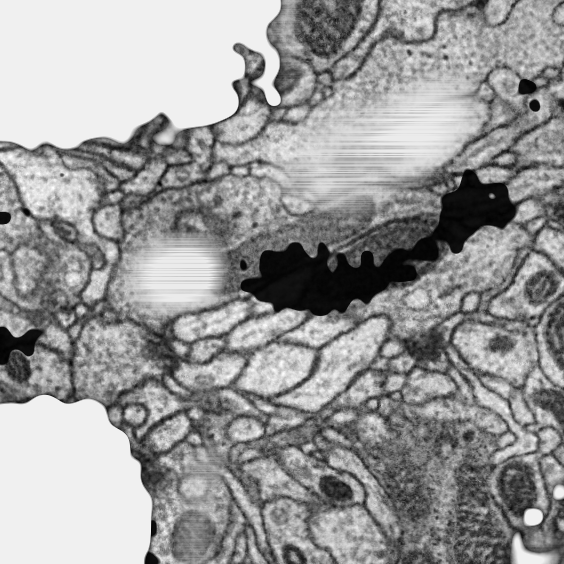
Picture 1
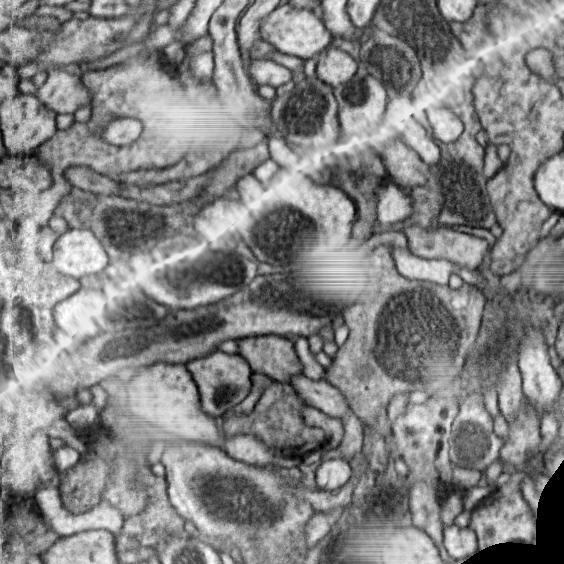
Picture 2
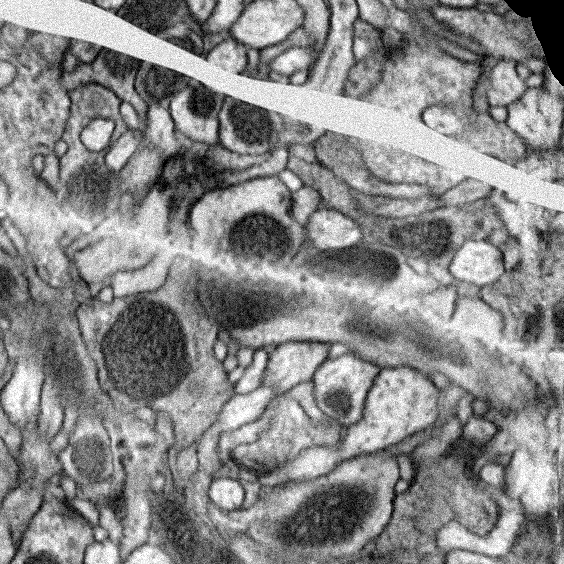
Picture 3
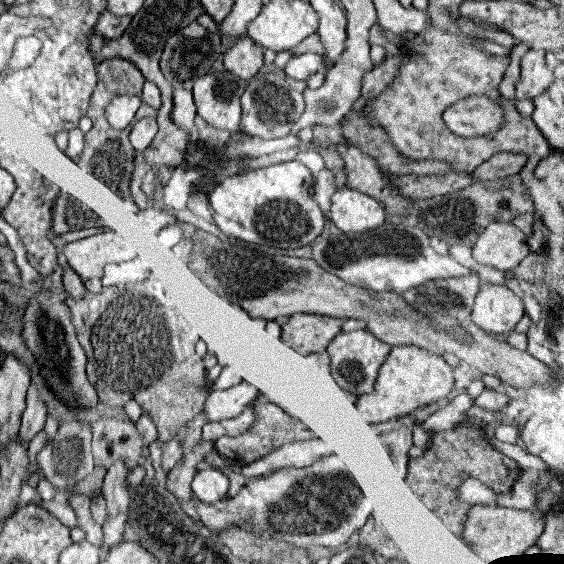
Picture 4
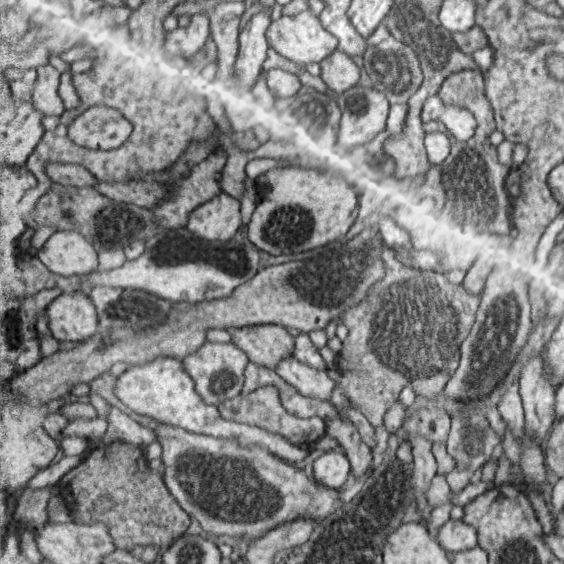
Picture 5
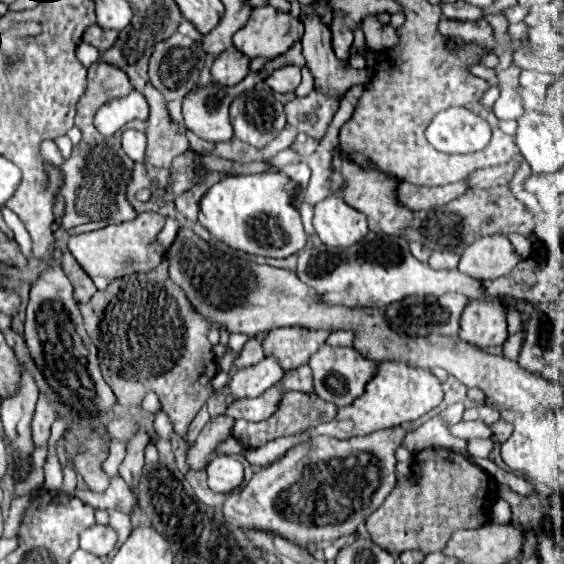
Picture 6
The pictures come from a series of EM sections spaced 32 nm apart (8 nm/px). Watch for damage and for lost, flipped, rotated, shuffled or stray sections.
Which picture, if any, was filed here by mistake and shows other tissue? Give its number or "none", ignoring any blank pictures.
1

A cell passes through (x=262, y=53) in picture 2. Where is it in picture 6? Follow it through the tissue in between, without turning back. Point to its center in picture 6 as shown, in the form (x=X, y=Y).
(x=295, y=56)

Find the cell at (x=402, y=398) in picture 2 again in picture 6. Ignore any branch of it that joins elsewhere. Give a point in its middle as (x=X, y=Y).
(x=162, y=425)

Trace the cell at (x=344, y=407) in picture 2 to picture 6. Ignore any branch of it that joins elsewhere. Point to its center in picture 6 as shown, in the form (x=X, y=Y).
(x=254, y=380)

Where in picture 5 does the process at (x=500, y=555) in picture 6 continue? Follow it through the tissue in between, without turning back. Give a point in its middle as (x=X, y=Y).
(x=76, y=550)

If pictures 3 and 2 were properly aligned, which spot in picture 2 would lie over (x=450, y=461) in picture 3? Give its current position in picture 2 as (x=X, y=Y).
(x=110, y=446)

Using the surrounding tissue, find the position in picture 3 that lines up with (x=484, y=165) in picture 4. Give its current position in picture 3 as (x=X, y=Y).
(x=455, y=188)

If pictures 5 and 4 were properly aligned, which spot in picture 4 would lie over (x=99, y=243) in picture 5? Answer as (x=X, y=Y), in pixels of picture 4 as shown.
(x=470, y=236)

